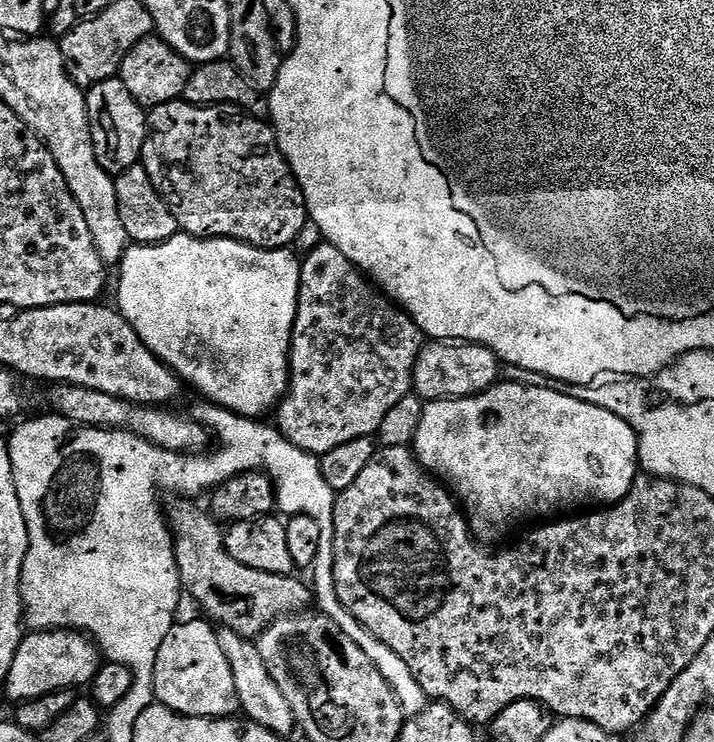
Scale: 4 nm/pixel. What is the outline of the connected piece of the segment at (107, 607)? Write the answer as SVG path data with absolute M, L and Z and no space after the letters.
M200 402L200 405L196 408L196 413L194 413L194 419L197 424L203 424L205 428L211 430L214 433L215 439L216 436L220 439L220 449L217 452L212 452L209 456L200 456L204 454L181 454L179 452L171 452L170 450L166 450L165 448L159 448L156 444L151 444L149 440L143 440L141 436L135 436L130 431L127 430L109 430L107 428L85 428L83 424L73 424L71 420L67 420L65 416L59 414L51 414L52 416L44 416L41 420L28 420L25 424L20 424L16 428L16 433L13 436L10 436L8 440L8 453L10 454L10 462L12 463L12 473L14 474L14 482L16 483L16 489L18 490L18 502L22 502L22 514L26 518L26 530L28 531L28 549L26 550L26 562L22 566L22 578L20 579L20 593L22 594L22 602L24 603L24 623L27 625L29 629L38 631L38 632L51 632L53 630L71 630L73 632L82 632L85 636L96 641L97 648L100 649L103 659L105 661L111 662L113 664L124 664L126 667L132 669L132 690L133 693L138 694L139 698L150 698L151 700L156 700L156 691L154 690L154 666L156 665L156 659L158 658L158 650L162 646L162 642L166 642L166 634L170 634L170 630L172 629L172 625L177 623L178 616L176 616L176 607L180 604L180 596L182 597L182 585L180 583L180 575L178 574L178 566L176 565L176 551L174 550L174 542L172 540L172 529L170 527L169 521L166 519L165 509L162 507L160 509L160 500L156 497L156 487L159 486L160 480L172 480L172 488L184 498L196 498L196 495L199 492L207 493L209 490L217 488L222 482L226 482L230 478L234 478L240 472L259 472L261 470L268 473L272 478L272 483L276 485L276 508L279 511L284 511L283 515L285 517L290 516L301 516L303 514L307 514L310 518L314 518L318 520L318 528L319 528L319 542L318 542L318 555L315 559L315 562L312 567L312 574L314 574L314 582L318 586L318 602L321 606L319 608L321 613L339 629L341 635L346 636L354 642L360 650L364 654L366 654L366 658L370 660L370 662L374 662L374 666L378 670L378 674L382 674L382 678L386 678L386 682L389 686L394 690L394 694L398 698L398 702L402 706L402 710L404 711L405 717L411 718L413 716L417 716L422 709L428 707L430 703L430 698L426 693L422 690L422 686L418 686L418 682L414 678L414 674L410 674L410 670L406 666L406 662L402 662L402 658L398 658L398 654L394 654L394 650L390 650L390 646L386 646L385 643L382 643L380 639L374 638L369 632L354 618L352 614L350 614L344 606L341 605L340 600L337 598L335 584L334 584L334 554L333 554L333 538L334 538L334 526L332 523L334 522L334 506L336 505L337 493L332 491L330 486L326 486L326 478L322 478L322 470L320 469L319 461L315 456L309 456L308 453L303 452L302 450L298 450L298 446L294 446L285 438L283 434L280 433L277 427L272 425L272 428L268 424L268 422L261 422L256 418L249 418L247 416L239 416L237 412L232 412L228 408L220 408L217 404L210 404L207 402Z

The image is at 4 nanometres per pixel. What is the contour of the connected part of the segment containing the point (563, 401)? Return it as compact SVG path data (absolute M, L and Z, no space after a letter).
M497 382L474 396L425 403L414 441L420 467L448 489L459 507L461 504L469 512L467 527L481 545L495 545L492 543L499 536L506 535L523 520L540 522L573 510L611 506L632 489L638 475L640 447L636 431L622 417L581 400L579 395L563 396L548 388L552 386L504 383Z

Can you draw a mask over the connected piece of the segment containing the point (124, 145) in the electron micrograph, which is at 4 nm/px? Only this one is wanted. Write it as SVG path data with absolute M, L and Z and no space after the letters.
M118 78L103 80L87 89L88 121L92 127L92 141L96 157L109 174L125 172L141 159L144 143L148 137L148 118L145 109L126 90Z

